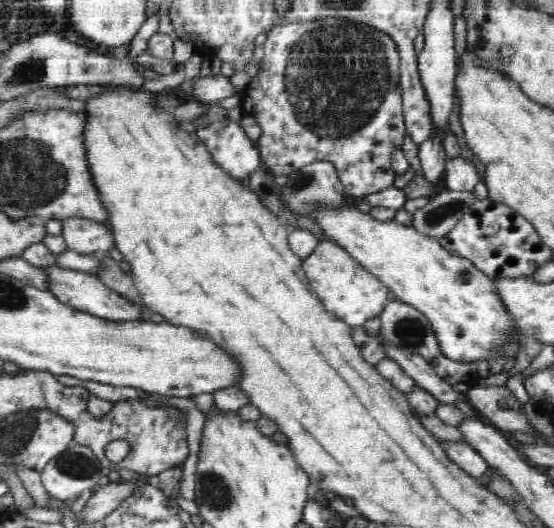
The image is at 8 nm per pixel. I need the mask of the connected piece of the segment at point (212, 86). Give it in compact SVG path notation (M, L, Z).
M220 73L205 78L195 78L191 96L198 102L214 103L237 94L243 95L243 92L238 93L231 82L231 78L226 78Z

